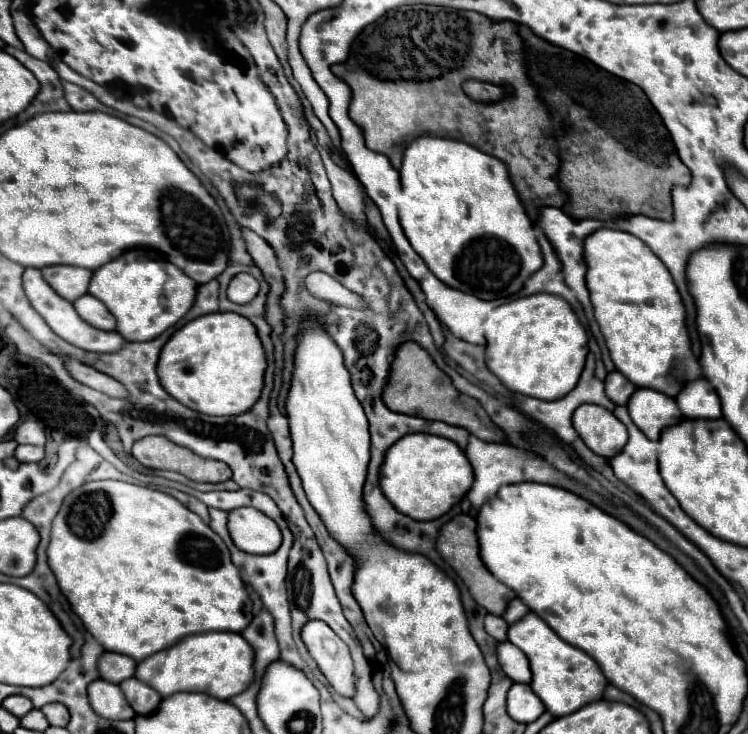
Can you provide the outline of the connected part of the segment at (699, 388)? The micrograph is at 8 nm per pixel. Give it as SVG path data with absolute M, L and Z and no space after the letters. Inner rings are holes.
M699 378L685 386L685 390L675 398L681 406L685 418L703 418L703 420L717 420L721 418L721 402L713 386Z

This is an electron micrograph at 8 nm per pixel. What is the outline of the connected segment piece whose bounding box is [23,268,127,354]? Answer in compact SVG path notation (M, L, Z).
M25 268L23 274L23 288L25 294L31 302L31 306L43 316L43 320L49 324L49 328L59 334L63 340L67 340L69 344L89 350L89 352L99 352L99 354L111 354L111 352L119 352L125 346L125 338L121 338L119 332L105 332L105 330L97 330L93 326L89 326L87 322L83 322L83 318L77 314L77 310L73 308L71 302L65 302L65 298L61 298L41 276L41 270L37 268Z

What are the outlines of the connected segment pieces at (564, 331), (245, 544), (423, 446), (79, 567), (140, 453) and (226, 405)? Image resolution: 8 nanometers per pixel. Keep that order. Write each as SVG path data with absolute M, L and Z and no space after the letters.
M533 294L525 298L517 298L509 304L495 308L483 322L485 338L487 338L487 362L489 370L513 392L521 392L525 396L533 396L539 400L553 400L553 396L563 398L571 392L585 366L585 358L589 354L587 346L587 330L581 326L575 310L561 296L553 294Z
M237 508L229 512L229 534L247 554L271 554L281 546L279 526L257 508Z
M411 434L393 444L381 466L381 490L413 520L437 520L447 514L473 486L473 466L465 452L453 442L433 434Z
M99 480L99 482L87 482L87 484L79 486L63 500L61 510L59 510L57 518L53 520L51 544L49 544L47 556L49 556L51 570L57 574L57 582L61 586L61 592L71 602L73 612L83 620L87 632L91 632L91 636L105 650L129 654L131 658L137 658L139 662L159 650L165 650L173 644L177 644L185 636L201 634L201 632L241 632L253 620L253 612L251 612L253 602L251 602L247 588L239 576L239 570L231 562L225 542L195 512L191 512L179 500L175 500L173 496L169 496L161 490L153 490L153 488L145 488L145 486L137 486L137 484L129 484L129 482L119 482L119 480Z
M149 436L135 442L133 456L147 468L181 472L195 482L225 482L231 478L231 470L225 462L203 458L161 436Z
M233 312L207 314L205 318L187 322L169 338L165 350L161 352L161 362L157 366L157 374L165 390L181 404L207 416L239 416L251 410L261 396L265 370L267 370L267 356L259 340L257 328L241 314L233 314Z

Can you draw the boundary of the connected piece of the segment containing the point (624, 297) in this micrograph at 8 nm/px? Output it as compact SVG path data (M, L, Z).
M601 228L585 240L585 262L587 262L587 288L591 292L595 318L605 336L615 368L635 386L651 388L675 398L681 392L683 382L681 380L669 382L667 374L671 366L679 364L679 360L685 358L685 350L691 350L691 340L685 326L685 308L671 272L653 254L653 250L637 236L611 228Z

